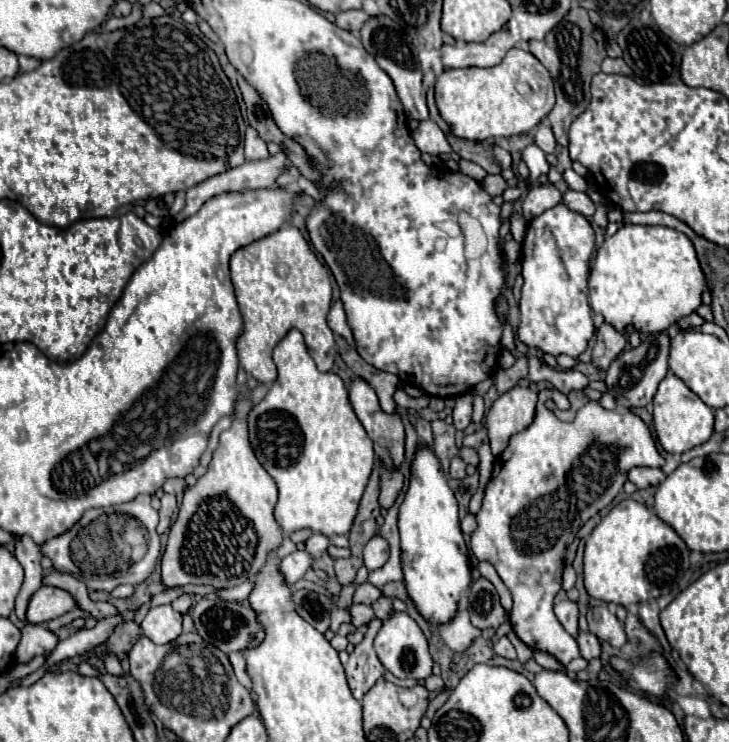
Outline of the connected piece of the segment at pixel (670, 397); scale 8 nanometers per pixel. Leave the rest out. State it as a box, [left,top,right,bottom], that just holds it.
[653,371,713,453]

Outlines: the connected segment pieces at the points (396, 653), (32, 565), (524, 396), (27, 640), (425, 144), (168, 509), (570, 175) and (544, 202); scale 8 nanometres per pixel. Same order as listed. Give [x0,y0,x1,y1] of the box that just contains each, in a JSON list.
[[375,611,433,681],[15,537,43,621],[485,385,537,457],[15,623,57,663],[411,119,451,155],[159,493,177,533],[563,169,588,192],[523,185,561,222]]

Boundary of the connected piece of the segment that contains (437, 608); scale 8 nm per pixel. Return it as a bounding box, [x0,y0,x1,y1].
[399,445,471,623]

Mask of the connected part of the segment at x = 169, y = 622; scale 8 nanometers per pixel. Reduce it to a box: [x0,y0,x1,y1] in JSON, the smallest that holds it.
[141,605,181,645]

